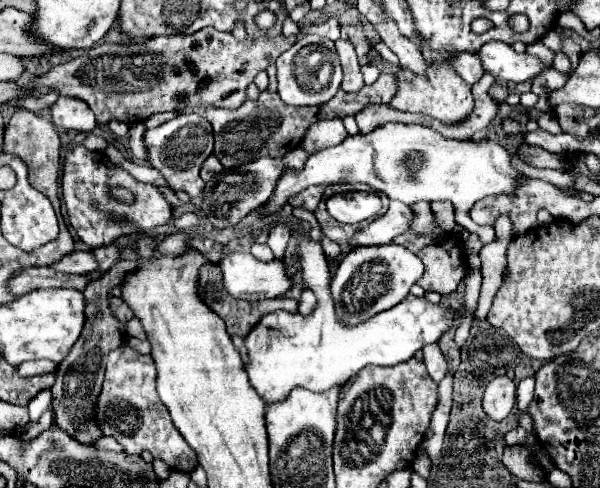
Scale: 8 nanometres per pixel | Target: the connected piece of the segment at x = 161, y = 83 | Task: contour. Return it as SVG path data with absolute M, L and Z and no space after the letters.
M202 28L194 32L192 36L158 36L150 40L142 40L138 44L130 46L118 46L118 44L98 44L92 50L80 54L78 58L60 64L52 68L50 72L34 78L34 82L28 84L32 94L46 94L50 88L58 88L64 96L74 96L84 100L92 112L96 114L98 124L108 124L112 118L118 118L126 124L136 124L138 120L146 120L148 116L156 112L166 110L184 110L194 106L214 106L214 108L240 108L244 100L248 98L246 90L252 84L254 76L260 70L266 70L270 64L276 62L276 58L288 50L296 38L284 38L278 36L276 40L250 40L238 42L232 34L218 32L216 28Z

